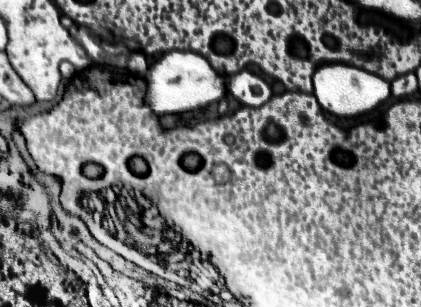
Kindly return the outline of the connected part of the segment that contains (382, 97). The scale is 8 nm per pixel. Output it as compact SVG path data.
M324 64L314 72L314 96L324 112L338 118L356 118L376 110L390 98L390 84L356 66L346 64Z

